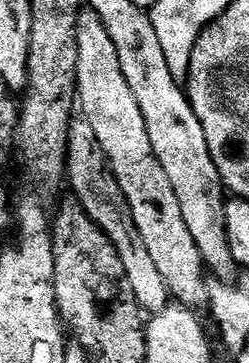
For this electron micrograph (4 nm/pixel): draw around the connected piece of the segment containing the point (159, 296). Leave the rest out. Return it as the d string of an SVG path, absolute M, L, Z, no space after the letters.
M75 122L69 128L68 139L68 154L66 156L66 175L70 177L70 185L76 193L77 202L83 207L91 221L99 226L107 235L109 241L116 248L116 253L119 255L123 267L125 281L128 282L129 292L135 295L136 301L139 303L141 310L155 315L161 313L170 304L170 294L165 285L165 280L158 272L158 267L154 261L150 259L147 252L143 249L138 250L137 242L135 241L133 232L123 215L104 198L100 197L96 190L93 189L92 173L103 171L106 162L103 158L100 144L95 139L94 129L87 125L87 122Z

